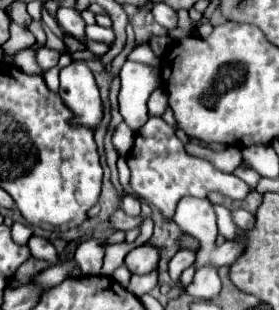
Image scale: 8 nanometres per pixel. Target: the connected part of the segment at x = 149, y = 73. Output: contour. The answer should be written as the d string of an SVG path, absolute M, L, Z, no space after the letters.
M126 60L126 64L120 70L120 84L122 84L118 94L120 114L124 122L136 132L148 120L146 100L156 88L162 86L160 70L150 64Z

